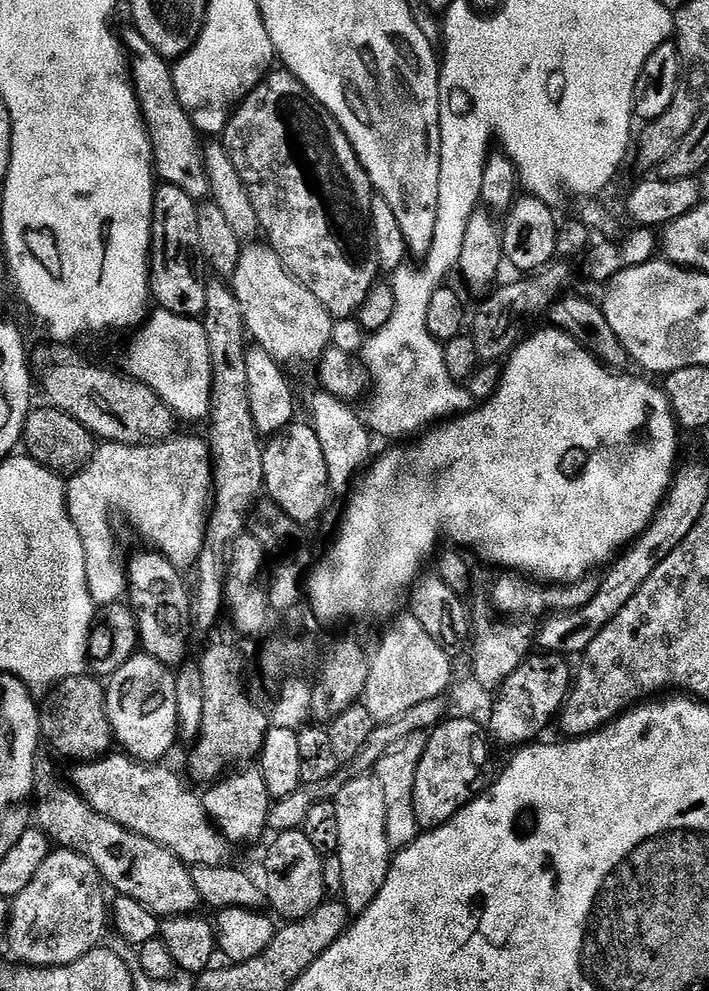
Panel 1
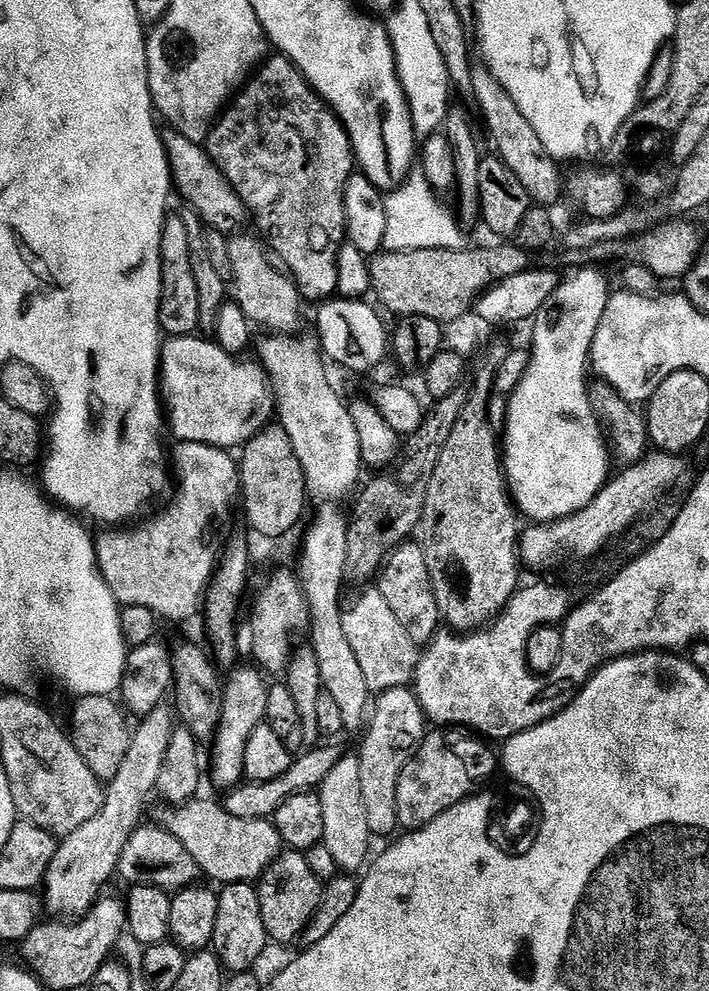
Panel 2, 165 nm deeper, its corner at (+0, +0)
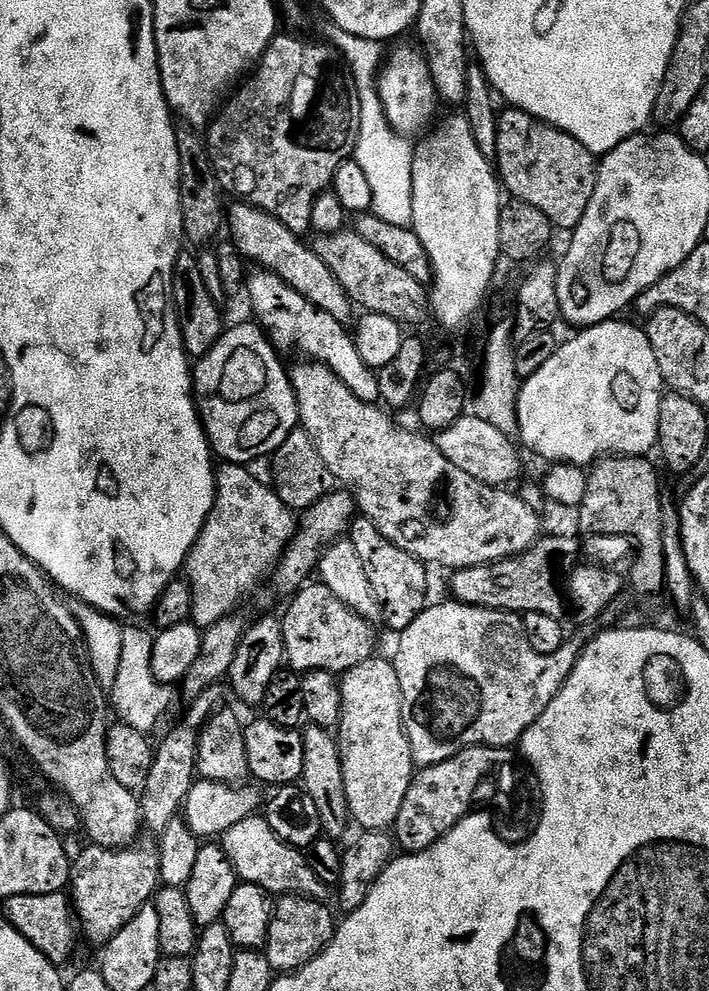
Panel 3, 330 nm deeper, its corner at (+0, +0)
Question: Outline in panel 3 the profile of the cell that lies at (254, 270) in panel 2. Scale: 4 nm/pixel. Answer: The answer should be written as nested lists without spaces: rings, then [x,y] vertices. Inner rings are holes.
[[[315,362],[300,363],[304,364],[291,365],[290,368],[292,389],[296,395],[298,410],[300,411],[299,427],[314,442],[314,446],[326,466],[329,477],[331,477],[333,481],[341,480],[341,482],[344,483],[341,485],[343,485],[345,489],[350,490],[352,496],[355,497],[355,507],[358,509],[359,515],[363,517],[363,519],[369,520],[390,542],[394,542],[394,546],[406,550],[406,554],[418,558],[425,566],[441,564],[442,567],[448,568],[447,570],[455,570],[457,568],[473,568],[479,564],[497,564],[499,560],[508,560],[511,556],[520,555],[521,552],[532,547],[537,540],[541,539],[541,513],[532,511],[520,494],[508,492],[512,490],[504,486],[483,484],[482,482],[478,482],[478,478],[470,478],[470,474],[466,474],[466,470],[458,470],[458,466],[454,466],[454,462],[450,462],[450,458],[446,458],[446,454],[442,454],[442,450],[438,450],[433,439],[421,434],[419,431],[416,431],[417,433],[407,432],[406,429],[399,428],[399,426],[387,416],[389,413],[385,411],[383,407],[362,402],[362,400],[355,396],[324,364],[317,364]]]

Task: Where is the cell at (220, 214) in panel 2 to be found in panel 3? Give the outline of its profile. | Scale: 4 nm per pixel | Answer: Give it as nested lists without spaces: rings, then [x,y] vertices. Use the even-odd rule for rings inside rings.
[[[243,202],[233,203],[233,208],[226,212],[226,232],[229,232],[231,243],[236,245],[236,249],[245,261],[252,260],[265,272],[273,272],[282,282],[286,282],[302,298],[310,301],[315,308],[330,314],[330,318],[341,322],[348,322],[353,319],[352,311],[354,305],[352,299],[346,294],[346,290],[330,274],[326,262],[318,258],[318,254],[311,247],[308,248],[303,243],[301,237],[296,236],[278,218],[266,215],[260,208],[253,208],[251,204]]]

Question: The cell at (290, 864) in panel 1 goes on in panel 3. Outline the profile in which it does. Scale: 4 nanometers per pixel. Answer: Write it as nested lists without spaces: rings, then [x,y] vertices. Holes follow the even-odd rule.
[[[295,894],[281,895],[275,901],[270,918],[270,930],[262,949],[273,973],[296,972],[324,951],[338,927],[337,917],[332,917],[328,906],[319,900],[310,900],[306,896]]]

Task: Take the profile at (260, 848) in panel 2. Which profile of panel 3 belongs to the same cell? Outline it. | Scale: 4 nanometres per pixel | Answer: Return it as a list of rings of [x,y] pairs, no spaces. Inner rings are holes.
[[[257,814],[238,822],[238,826],[230,826],[230,830],[226,830],[223,834],[222,847],[226,858],[232,863],[237,877],[245,884],[265,888],[270,894],[295,894],[321,902],[329,899],[327,897],[330,892],[329,885],[322,883],[318,876],[310,870],[305,853],[299,848],[292,848],[286,842],[282,842],[282,838],[278,838],[278,834],[274,834],[274,830],[270,830],[270,822],[263,815]]]

